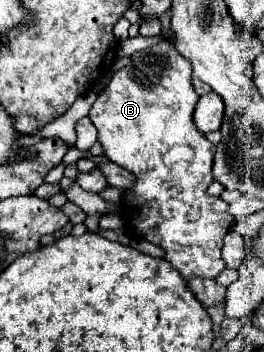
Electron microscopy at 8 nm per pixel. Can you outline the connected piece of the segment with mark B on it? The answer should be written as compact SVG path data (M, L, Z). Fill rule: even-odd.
M161 41L151 49L131 55L131 63L113 75L111 83L99 93L87 115L99 131L97 141L103 147L103 155L135 175L135 183L129 189L129 199L125 199L125 207L129 211L125 217L129 227L149 243L161 247L165 251L165 259L181 273L185 281L193 277L215 279L225 269L221 247L223 237L229 233L233 223L233 217L227 213L229 203L207 195L207 187L213 181L211 167L215 145L207 141L193 123L193 109L197 99L199 95L191 85L191 63L181 57L177 49L173 49L171 41ZM177 147L191 151L179 151L179 155L171 155Z

